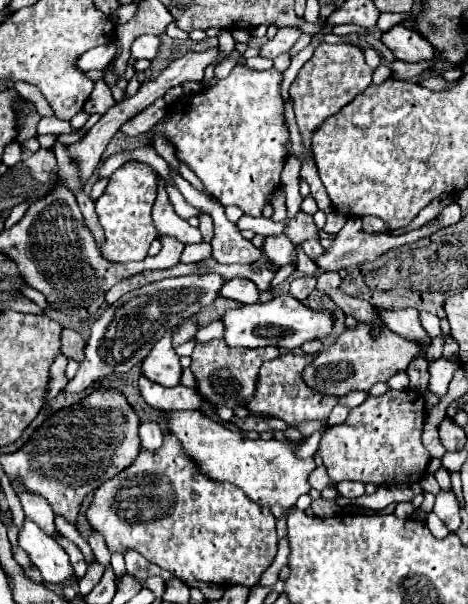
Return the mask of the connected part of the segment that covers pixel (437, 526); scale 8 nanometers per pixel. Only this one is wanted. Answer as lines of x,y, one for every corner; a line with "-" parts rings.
433,512
427,516
427,528
431,530
431,534
433,534
435,538
445,538
445,536
449,534
449,530
445,528
445,524
443,524

